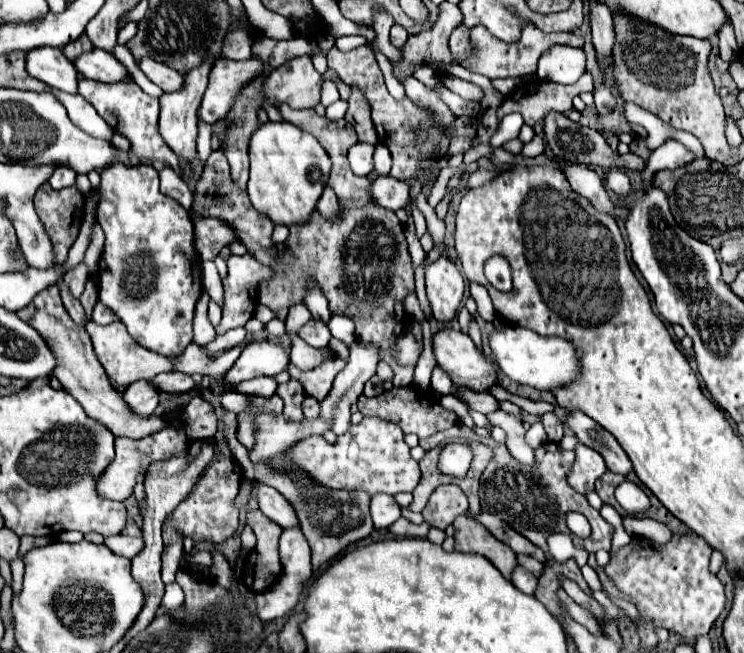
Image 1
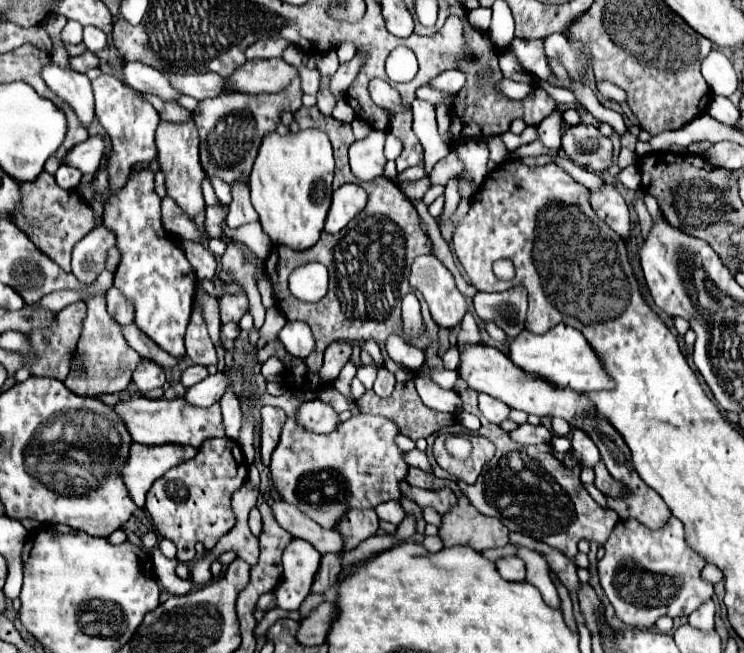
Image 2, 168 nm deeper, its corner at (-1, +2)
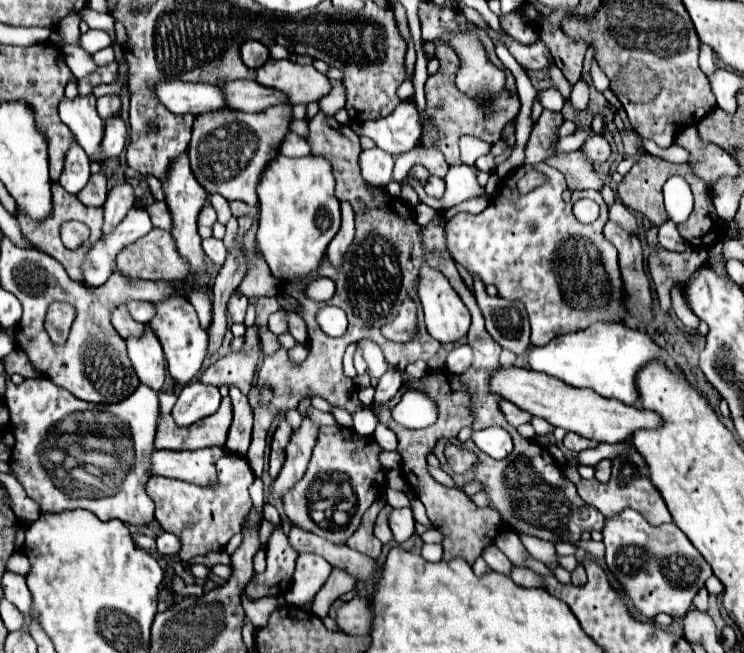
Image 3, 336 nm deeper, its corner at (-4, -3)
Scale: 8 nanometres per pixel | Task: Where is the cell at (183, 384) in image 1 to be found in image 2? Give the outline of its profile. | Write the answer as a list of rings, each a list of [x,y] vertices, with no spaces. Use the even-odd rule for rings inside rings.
[[[191,365],[191,367],[187,367],[183,373],[181,373],[181,385],[183,387],[193,387],[195,383],[199,383],[199,381],[203,381],[205,377],[207,377],[209,373],[207,373],[207,367],[203,367],[203,365]]]

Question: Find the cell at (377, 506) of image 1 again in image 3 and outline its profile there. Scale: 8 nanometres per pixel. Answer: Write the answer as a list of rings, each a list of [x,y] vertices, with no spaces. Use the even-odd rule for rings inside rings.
[[[400,508],[390,514],[390,530],[398,544],[406,542],[414,534],[414,518],[410,508]]]

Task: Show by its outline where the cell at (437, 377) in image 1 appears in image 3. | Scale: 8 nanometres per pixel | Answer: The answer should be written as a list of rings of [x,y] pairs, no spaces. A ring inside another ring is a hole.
[[[468,344],[456,346],[456,348],[448,354],[448,358],[446,358],[446,368],[448,368],[448,372],[452,372],[452,374],[462,374],[462,372],[466,372],[466,370],[470,368],[470,364],[472,364],[472,348],[470,348]]]

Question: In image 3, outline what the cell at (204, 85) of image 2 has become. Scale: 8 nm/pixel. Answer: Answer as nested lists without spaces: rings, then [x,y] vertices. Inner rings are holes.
[[[234,80],[224,82],[220,88],[226,94],[228,106],[242,112],[264,112],[270,106],[288,104],[288,96],[276,88],[260,86],[254,80]]]

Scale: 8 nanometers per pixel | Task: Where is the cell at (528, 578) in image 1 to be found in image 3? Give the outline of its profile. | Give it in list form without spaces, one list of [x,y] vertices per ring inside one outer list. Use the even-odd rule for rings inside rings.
[[[492,544],[492,546],[484,548],[482,558],[486,560],[486,564],[488,564],[492,570],[496,570],[496,572],[500,572],[500,574],[510,574],[512,562],[510,562],[510,560],[508,560],[500,550],[498,550],[498,546],[496,546],[496,544]]]

